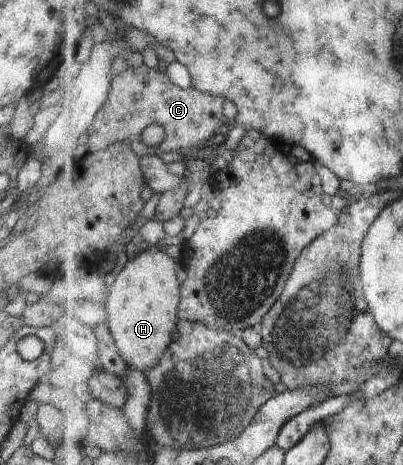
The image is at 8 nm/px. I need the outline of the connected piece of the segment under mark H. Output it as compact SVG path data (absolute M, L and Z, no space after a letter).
M153 246L133 262L123 263L123 266L111 278L111 283L115 283L115 285L113 285L113 289L111 287L109 289L111 299L109 299L107 307L109 307L108 325L111 325L111 329L113 329L112 335L121 349L123 359L131 367L137 367L141 371L149 371L159 365L161 357L169 350L171 341L175 340L177 329L180 326L179 305L182 303L183 283L179 283L175 261L164 250Z

